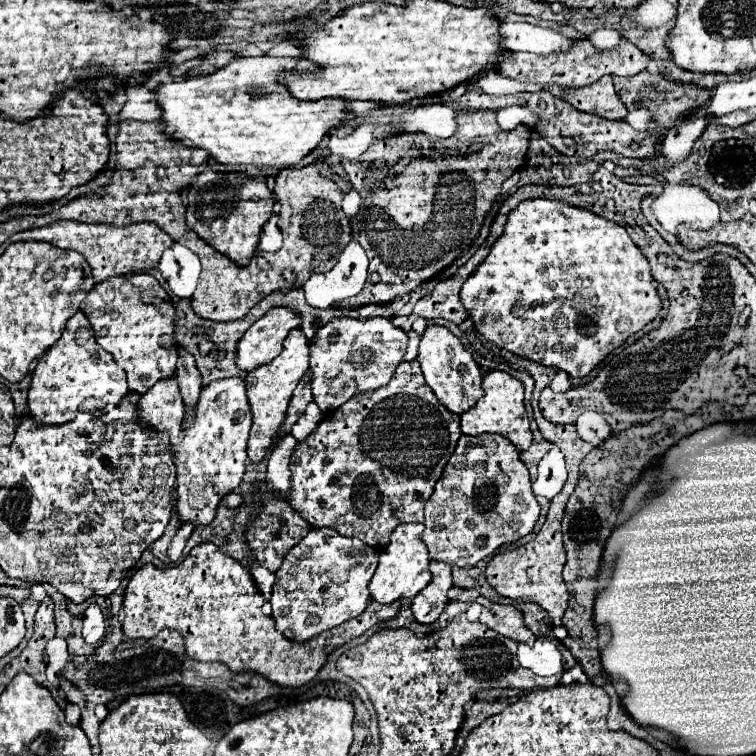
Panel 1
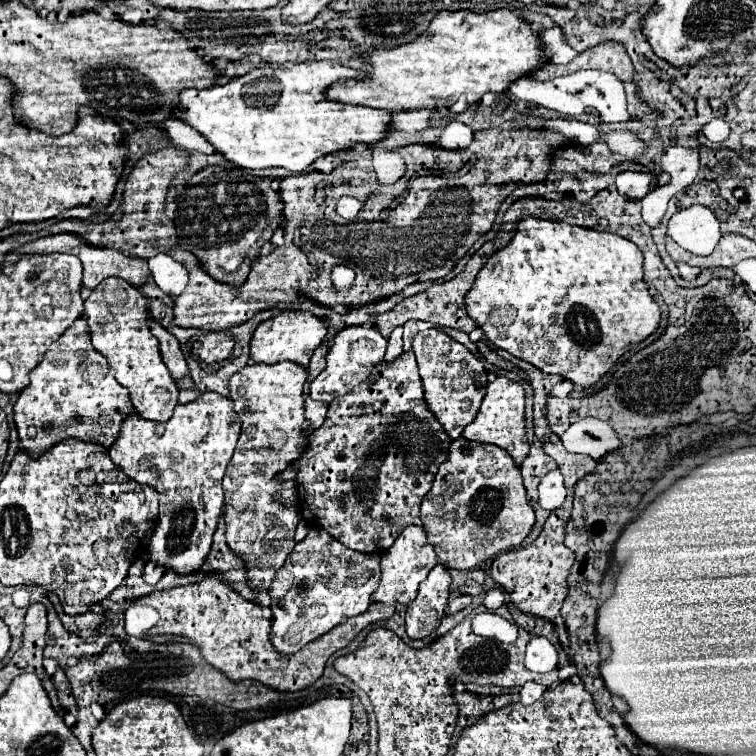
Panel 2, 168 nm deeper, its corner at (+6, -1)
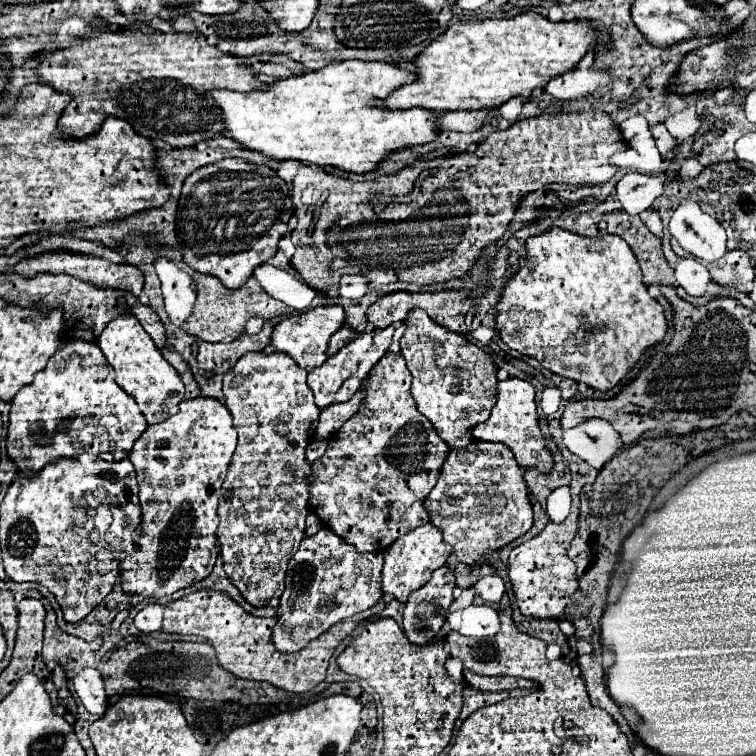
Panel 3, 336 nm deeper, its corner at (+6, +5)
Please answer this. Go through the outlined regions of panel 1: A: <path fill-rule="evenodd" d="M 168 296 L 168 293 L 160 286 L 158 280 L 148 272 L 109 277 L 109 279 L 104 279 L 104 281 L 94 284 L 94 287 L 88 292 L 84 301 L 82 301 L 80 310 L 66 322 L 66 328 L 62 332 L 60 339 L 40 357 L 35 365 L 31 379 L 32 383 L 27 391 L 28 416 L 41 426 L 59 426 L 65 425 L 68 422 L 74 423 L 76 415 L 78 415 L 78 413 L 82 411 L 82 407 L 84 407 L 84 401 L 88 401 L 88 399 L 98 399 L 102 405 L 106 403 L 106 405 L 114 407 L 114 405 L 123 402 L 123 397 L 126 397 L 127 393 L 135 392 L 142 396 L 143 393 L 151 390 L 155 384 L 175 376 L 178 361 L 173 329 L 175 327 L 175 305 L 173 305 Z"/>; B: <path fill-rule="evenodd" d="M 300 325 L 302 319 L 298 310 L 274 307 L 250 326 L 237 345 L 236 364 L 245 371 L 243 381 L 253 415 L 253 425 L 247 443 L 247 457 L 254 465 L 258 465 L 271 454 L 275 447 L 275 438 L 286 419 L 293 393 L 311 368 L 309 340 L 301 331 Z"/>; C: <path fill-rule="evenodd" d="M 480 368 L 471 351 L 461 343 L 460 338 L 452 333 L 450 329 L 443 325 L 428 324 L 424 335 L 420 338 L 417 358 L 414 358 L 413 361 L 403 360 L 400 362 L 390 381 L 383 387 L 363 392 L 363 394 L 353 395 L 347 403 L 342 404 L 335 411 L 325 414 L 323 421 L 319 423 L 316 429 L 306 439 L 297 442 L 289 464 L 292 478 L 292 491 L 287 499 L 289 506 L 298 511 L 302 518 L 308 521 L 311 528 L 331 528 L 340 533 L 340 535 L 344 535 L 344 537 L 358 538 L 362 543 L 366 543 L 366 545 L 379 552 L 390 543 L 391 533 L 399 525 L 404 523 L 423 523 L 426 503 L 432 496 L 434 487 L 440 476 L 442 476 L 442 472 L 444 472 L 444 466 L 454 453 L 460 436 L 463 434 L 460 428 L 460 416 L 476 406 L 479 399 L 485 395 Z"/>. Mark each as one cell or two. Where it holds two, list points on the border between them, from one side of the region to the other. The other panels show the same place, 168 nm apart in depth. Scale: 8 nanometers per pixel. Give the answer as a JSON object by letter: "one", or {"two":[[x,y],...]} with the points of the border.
{"A":{"two":[[80,309],[91,327],[95,340],[125,372],[129,391]]},"B":{"two":[[300,329],[293,329],[287,335],[281,350],[270,362],[260,364],[245,372]]},"C":{"two":[[417,358],[424,380],[433,394],[449,410],[459,416]]}}

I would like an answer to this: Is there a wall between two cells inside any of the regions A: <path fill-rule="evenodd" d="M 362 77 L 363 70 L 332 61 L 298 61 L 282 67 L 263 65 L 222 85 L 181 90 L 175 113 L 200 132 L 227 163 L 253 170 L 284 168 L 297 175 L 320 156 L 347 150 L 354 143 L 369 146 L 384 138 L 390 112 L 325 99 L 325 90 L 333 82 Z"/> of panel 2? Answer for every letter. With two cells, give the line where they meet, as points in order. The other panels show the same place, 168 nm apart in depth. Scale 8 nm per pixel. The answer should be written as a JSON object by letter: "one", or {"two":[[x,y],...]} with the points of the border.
{"A":"one"}

